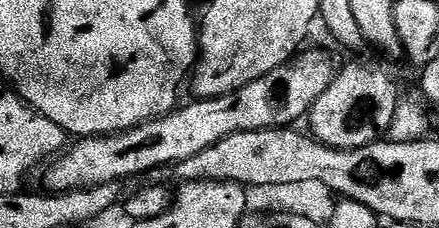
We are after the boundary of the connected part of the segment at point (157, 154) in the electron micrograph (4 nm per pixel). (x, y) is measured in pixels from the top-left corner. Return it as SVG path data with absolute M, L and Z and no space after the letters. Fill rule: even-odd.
M305 51L295 55L283 67L252 81L252 85L232 95L221 95L219 99L198 99L187 107L179 106L158 119L115 135L79 138L75 147L67 146L45 168L45 190L50 193L79 191L104 185L108 181L142 177L155 167L168 167L180 161L188 161L188 157L204 153L204 149L216 145L232 133L289 127L297 124L297 119L305 120L317 98L332 85L336 74L334 59L328 52Z

